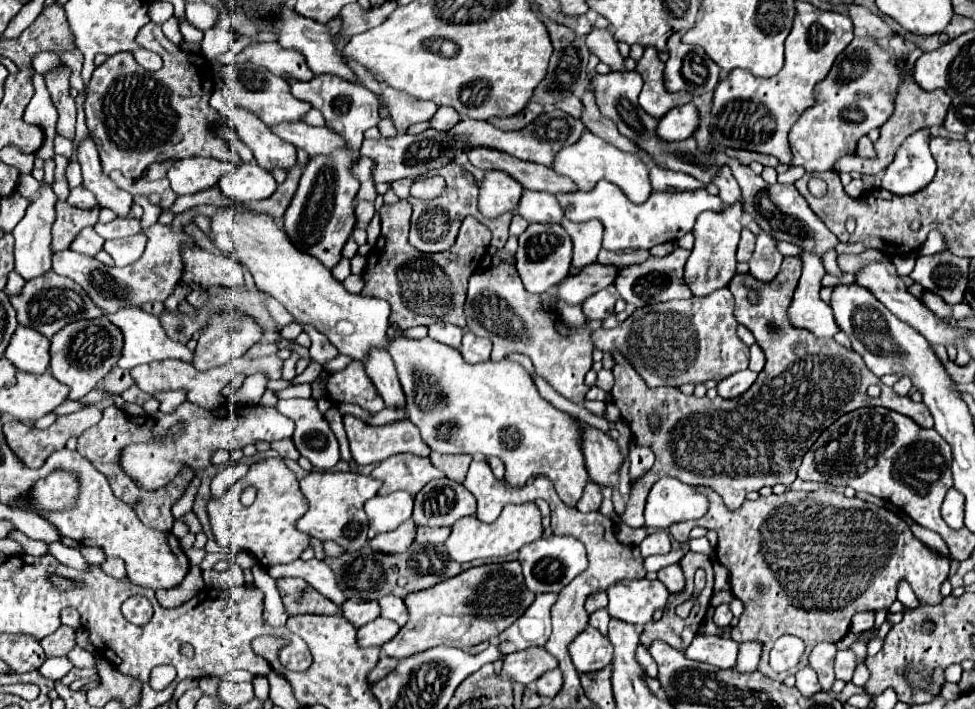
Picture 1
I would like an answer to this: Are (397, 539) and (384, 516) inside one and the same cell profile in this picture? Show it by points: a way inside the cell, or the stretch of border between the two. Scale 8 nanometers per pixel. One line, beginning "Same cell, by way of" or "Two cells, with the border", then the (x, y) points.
Two cells, with the border (368, 542), (378, 534), (397, 530), (398, 526), (411, 519)

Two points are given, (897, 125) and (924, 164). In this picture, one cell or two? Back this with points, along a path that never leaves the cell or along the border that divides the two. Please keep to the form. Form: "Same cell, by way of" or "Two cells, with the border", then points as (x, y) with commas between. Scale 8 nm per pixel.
Two cells, with the border (879, 176), (890, 165), (896, 150), (898, 150), (908, 136), (924, 128), (930, 129)

